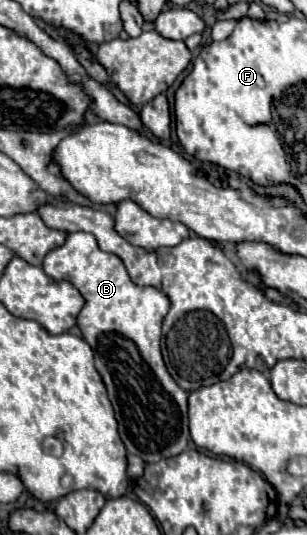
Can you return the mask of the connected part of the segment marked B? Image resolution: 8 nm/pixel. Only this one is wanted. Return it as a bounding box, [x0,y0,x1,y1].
[42,232,190,464]

